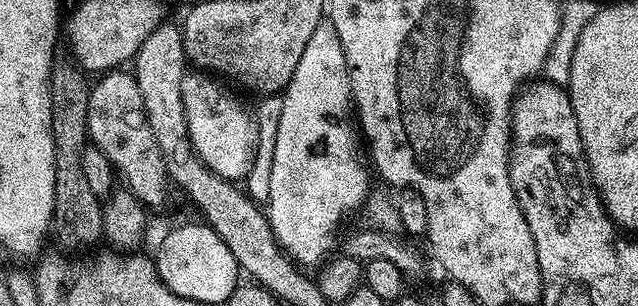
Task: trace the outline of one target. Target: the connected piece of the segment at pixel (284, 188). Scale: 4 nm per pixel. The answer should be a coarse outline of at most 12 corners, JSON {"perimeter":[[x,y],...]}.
{"perimeter":[[316,26],[281,98],[268,219],[302,266],[372,177],[344,46]]}

